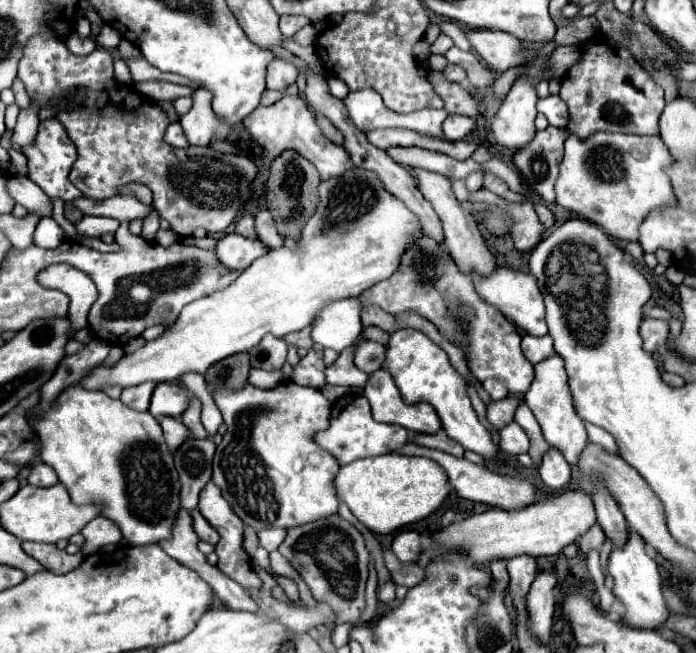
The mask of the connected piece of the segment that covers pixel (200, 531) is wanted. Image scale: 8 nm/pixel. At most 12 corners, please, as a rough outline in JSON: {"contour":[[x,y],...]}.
{"contour":[[192,510],[196,534],[210,544],[218,544],[218,532]]}

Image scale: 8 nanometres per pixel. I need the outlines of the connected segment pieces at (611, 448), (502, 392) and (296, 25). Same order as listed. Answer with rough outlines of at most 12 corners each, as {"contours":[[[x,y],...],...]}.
{"contours":[[[586,424],[590,442],[606,452],[620,454],[618,444],[606,430]],[[496,378],[484,380],[482,386],[492,400],[508,396],[506,386]],[[282,16],[280,32],[288,38],[302,30],[306,16]]]}

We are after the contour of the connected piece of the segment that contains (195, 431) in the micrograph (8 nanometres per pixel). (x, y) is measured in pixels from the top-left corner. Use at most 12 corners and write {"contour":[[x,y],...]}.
{"contour":[[192,398],[182,422],[196,438],[206,438],[200,422],[200,400]]}

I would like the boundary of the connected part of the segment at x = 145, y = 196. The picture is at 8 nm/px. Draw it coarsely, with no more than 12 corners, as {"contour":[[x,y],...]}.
{"contour":[[132,182],[122,188],[124,196],[134,196],[142,204],[152,204],[150,188]]}

